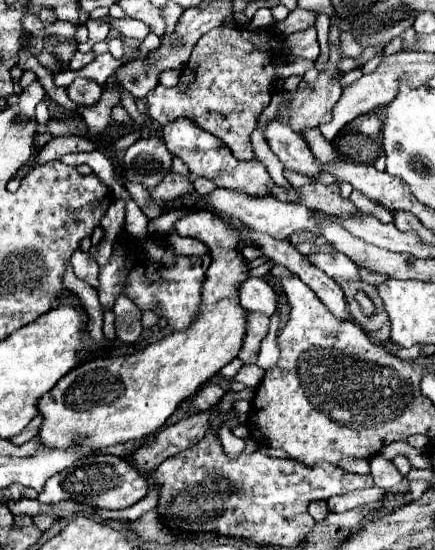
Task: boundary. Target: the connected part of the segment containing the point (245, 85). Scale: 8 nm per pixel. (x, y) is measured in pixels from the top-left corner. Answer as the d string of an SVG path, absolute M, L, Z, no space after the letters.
M218 26L196 42L188 66L182 68L180 82L174 88L164 88L162 84L156 86L156 90L148 92L148 112L150 118L158 124L172 122L176 118L188 118L208 130L210 134L220 138L234 154L236 160L242 162L256 162L256 154L250 144L250 130L256 126L256 116L270 104L270 86L276 80L276 56L284 54L286 40L280 34L274 34L272 30L248 30L242 26Z

